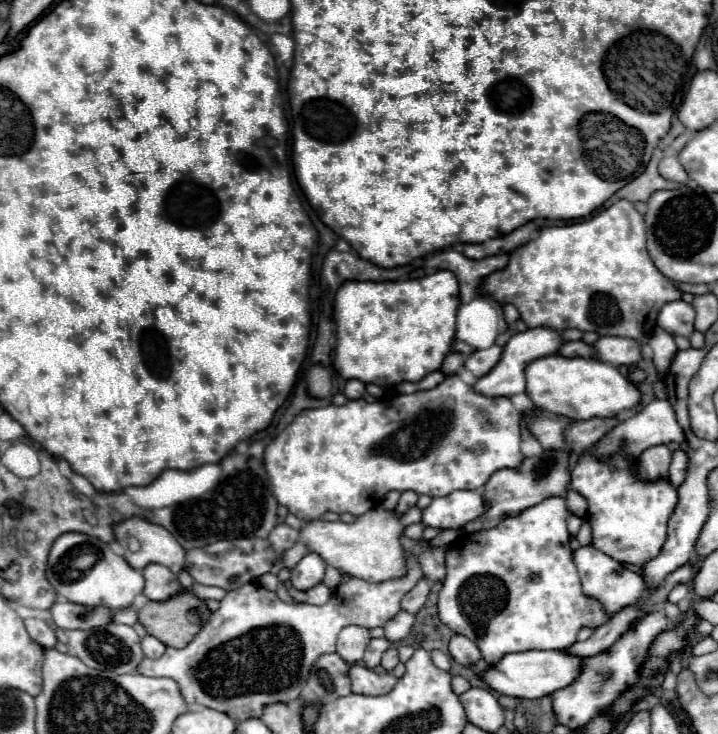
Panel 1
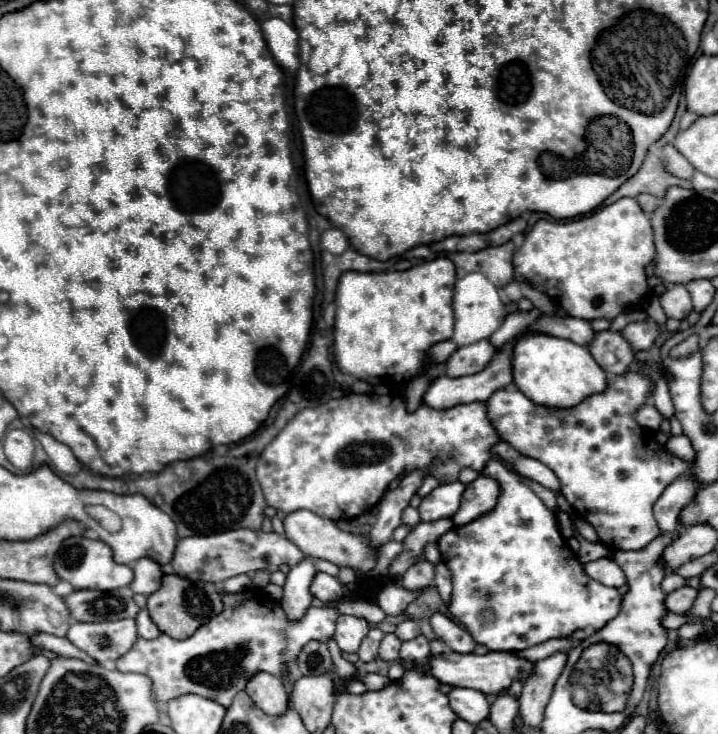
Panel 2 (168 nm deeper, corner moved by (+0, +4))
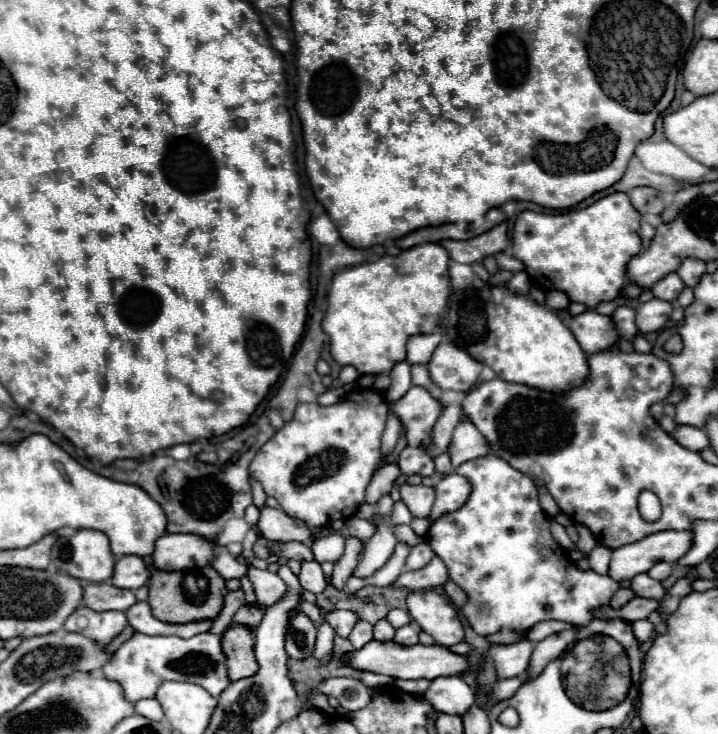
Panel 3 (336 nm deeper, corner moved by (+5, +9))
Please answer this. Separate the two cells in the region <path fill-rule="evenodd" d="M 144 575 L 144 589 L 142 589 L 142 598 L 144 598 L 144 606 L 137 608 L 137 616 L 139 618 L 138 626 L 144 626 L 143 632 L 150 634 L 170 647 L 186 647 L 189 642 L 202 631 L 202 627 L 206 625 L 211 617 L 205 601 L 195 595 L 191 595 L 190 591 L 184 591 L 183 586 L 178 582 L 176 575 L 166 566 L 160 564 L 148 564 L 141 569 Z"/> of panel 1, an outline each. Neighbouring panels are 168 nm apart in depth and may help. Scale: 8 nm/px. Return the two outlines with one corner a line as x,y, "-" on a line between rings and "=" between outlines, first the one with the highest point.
148,564
141,569
144,575
144,589
142,598
147,601
169,601
177,594
184,592
183,586
178,582
176,575
166,566
=
184,591
175,595
171,600
167,601
147,601
144,600
144,606
137,608
137,616
139,618
138,626
144,626
143,632
150,634
170,647
186,647
189,642
202,631
202,627
206,625
211,617
205,601
195,595
191,595
190,591

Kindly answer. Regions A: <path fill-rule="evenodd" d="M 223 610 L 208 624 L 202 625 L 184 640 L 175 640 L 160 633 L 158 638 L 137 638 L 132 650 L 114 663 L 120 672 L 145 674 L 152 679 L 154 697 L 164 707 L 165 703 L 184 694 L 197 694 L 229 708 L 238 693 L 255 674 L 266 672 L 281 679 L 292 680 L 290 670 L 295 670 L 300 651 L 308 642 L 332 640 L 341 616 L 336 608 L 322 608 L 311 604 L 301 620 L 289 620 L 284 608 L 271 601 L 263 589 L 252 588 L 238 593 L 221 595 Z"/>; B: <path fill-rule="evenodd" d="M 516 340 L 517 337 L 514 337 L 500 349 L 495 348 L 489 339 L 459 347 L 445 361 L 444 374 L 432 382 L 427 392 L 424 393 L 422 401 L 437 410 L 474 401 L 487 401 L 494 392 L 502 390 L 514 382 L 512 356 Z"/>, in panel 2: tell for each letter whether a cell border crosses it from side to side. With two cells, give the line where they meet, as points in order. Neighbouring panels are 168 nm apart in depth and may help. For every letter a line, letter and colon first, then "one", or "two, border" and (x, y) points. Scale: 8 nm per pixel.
A: one
B: two, border (497, 349), (490, 361), (476, 373), (457, 377), (444, 374)

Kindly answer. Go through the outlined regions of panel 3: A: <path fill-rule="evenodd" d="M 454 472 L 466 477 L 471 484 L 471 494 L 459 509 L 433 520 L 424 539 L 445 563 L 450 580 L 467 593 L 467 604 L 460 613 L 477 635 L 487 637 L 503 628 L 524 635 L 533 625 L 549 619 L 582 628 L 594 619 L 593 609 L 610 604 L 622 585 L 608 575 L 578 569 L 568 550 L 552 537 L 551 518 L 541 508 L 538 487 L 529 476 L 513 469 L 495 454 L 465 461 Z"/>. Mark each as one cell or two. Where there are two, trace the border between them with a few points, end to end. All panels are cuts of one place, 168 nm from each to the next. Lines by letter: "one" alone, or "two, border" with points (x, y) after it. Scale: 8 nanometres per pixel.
A: one

